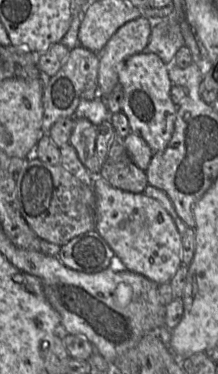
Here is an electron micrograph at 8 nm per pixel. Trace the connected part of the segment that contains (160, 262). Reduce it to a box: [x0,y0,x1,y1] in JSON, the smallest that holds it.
[91,174,182,285]

